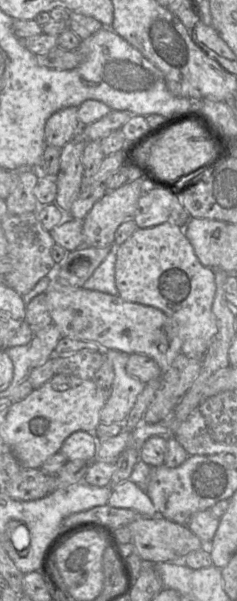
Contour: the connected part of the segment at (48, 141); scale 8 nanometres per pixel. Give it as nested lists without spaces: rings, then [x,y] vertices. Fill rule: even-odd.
[[[68,107],[53,113],[44,129],[45,145],[62,149],[66,143],[79,135],[81,124],[77,117],[78,107]]]

